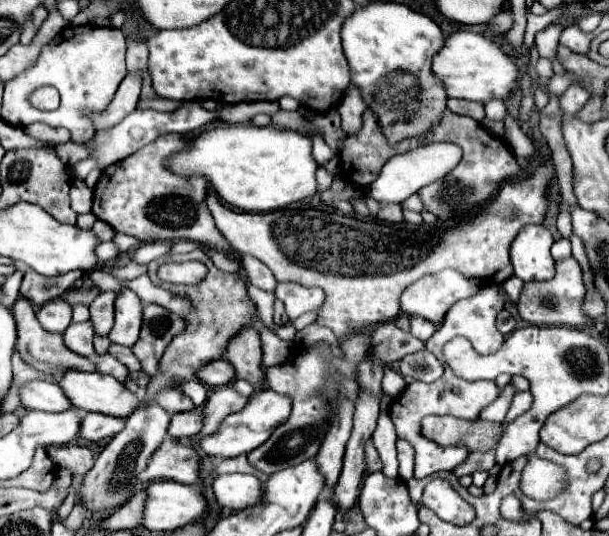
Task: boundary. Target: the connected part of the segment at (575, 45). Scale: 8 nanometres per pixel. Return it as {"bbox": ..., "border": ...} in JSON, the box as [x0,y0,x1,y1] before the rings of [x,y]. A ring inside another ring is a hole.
{"bbox":[560,25,592,53],"border":[[[568,25],[564,27],[562,31],[562,37],[560,37],[560,43],[566,45],[568,49],[580,53],[580,51],[586,51],[586,41],[590,41],[592,37],[586,37],[584,31],[580,31],[576,25]]]}

